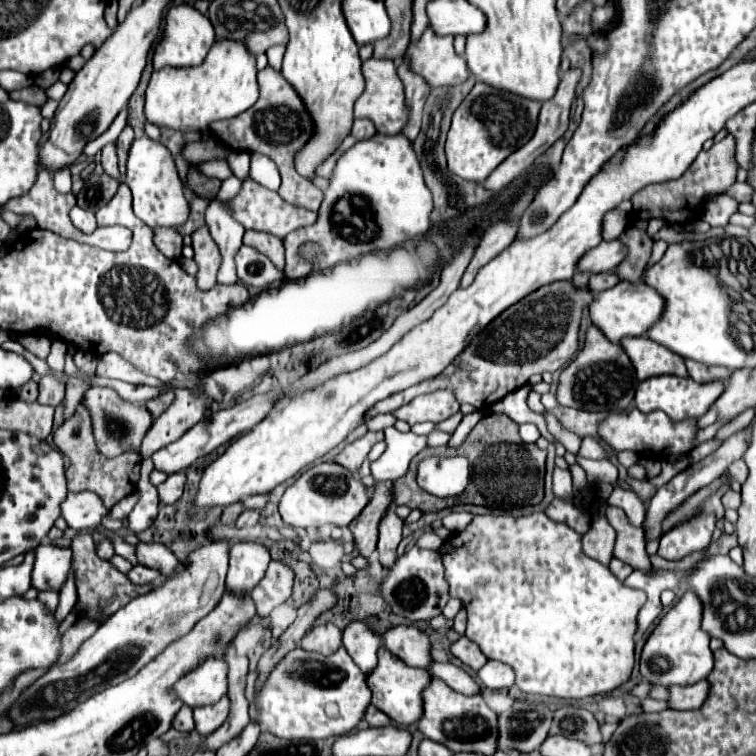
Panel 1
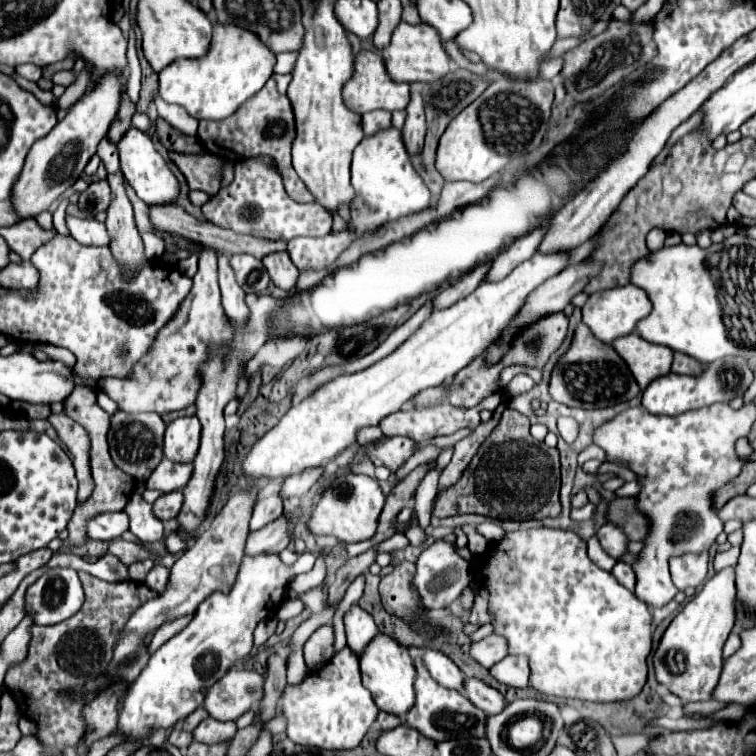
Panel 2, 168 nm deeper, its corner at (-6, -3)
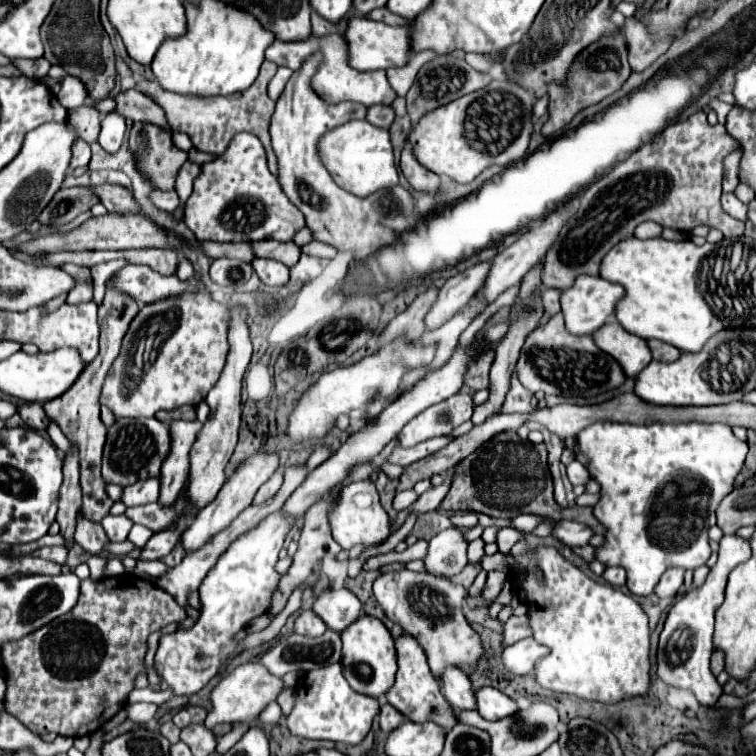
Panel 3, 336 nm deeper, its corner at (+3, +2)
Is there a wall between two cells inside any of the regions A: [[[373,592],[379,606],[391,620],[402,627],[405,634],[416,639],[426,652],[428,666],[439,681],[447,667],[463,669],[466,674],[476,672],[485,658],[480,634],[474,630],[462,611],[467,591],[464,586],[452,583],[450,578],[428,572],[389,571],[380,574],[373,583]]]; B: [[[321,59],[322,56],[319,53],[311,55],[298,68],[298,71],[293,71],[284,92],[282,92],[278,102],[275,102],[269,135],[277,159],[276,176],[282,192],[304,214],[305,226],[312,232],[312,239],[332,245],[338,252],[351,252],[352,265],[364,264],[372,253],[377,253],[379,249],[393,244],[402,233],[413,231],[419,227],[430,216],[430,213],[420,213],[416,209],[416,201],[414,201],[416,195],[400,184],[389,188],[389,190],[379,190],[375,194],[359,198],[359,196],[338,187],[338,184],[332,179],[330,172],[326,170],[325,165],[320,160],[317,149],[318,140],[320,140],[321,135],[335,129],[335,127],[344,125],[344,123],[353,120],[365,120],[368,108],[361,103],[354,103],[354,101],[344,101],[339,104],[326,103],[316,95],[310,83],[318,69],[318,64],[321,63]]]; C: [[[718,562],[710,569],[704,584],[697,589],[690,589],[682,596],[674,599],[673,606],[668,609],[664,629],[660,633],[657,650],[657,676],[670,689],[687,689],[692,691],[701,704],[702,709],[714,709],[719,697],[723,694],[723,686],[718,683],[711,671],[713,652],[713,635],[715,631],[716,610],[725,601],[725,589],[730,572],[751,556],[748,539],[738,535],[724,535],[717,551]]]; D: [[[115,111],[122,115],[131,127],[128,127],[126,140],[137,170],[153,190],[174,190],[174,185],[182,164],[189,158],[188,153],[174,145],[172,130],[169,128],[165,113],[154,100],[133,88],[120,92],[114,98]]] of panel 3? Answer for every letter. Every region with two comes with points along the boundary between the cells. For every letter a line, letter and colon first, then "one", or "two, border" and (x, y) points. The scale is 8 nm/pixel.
A: one
B: one
C: one
D: two, border (130, 123), (132, 121), (147, 121), (168, 128)

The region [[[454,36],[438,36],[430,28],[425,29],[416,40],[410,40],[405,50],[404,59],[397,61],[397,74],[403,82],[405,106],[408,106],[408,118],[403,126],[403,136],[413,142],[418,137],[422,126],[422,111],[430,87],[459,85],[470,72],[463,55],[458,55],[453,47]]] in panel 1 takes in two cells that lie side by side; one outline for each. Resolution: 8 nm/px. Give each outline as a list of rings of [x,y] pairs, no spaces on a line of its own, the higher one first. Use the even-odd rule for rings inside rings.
[[[430,28],[425,29],[416,40],[410,40],[405,50],[404,59],[408,60],[409,69],[428,81],[430,87],[459,85],[470,72],[463,55],[458,55],[453,47],[454,36],[438,36]]]
[[[407,59],[397,61],[397,74],[403,82],[405,94],[405,106],[408,106],[408,118],[403,126],[403,136],[413,142],[418,137],[422,126],[422,111],[425,100],[429,95],[430,85],[420,75],[409,69]]]

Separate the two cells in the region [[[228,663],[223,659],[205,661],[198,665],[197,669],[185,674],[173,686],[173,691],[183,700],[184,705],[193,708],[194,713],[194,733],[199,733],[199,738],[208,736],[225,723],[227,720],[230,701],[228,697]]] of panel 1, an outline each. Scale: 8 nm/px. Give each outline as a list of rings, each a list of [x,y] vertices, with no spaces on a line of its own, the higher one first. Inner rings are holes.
[[[212,658],[179,679],[173,691],[189,707],[214,705],[228,696],[228,672],[227,662]]]
[[[225,696],[214,705],[193,708],[195,735],[199,733],[201,738],[217,731],[227,720],[229,707],[229,697]]]

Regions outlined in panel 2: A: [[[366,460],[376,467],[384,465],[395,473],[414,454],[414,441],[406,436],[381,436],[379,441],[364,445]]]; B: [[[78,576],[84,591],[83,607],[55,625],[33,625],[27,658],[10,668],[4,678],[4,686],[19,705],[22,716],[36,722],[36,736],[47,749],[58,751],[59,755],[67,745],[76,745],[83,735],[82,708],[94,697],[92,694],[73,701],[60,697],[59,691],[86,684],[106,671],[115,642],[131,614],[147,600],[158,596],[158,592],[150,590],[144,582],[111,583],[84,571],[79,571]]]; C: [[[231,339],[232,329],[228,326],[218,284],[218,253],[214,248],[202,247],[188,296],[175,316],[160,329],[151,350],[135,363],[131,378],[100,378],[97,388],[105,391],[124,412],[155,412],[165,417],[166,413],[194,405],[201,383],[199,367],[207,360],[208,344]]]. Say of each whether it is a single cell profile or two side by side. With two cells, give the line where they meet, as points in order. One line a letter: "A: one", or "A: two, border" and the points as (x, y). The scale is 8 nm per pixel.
A: one
B: one
C: one

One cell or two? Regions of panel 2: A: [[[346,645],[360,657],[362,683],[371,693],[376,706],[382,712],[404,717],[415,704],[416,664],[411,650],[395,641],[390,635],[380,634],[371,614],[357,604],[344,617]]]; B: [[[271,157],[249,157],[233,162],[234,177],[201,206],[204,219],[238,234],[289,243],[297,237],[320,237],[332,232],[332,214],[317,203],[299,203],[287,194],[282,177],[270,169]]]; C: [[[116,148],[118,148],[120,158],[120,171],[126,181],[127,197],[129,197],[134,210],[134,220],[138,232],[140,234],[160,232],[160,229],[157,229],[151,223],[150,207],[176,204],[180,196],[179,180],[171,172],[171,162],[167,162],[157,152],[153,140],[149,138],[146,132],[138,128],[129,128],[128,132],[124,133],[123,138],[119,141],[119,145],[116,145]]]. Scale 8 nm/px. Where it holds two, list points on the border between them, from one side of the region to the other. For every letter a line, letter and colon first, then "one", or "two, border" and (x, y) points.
A: two, border (379, 633), (366, 646), (360, 657)
B: one
C: two, border (126, 183), (136, 195), (149, 207)

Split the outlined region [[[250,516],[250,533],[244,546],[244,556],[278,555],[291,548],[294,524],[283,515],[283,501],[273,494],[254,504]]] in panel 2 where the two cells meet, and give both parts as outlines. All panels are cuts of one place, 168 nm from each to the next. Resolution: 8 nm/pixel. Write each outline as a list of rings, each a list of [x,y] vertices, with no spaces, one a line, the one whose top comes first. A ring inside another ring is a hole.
[[[273,494],[265,500],[259,500],[254,505],[255,508],[253,508],[249,522],[250,531],[259,530],[283,515],[283,501],[277,494]]]
[[[285,517],[277,518],[267,526],[250,531],[244,546],[244,556],[258,554],[278,555],[291,548],[294,524]]]

